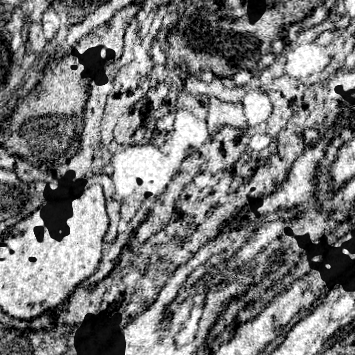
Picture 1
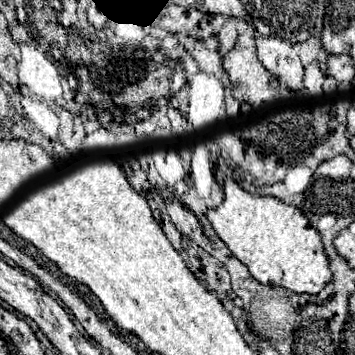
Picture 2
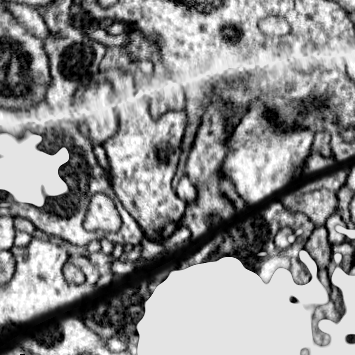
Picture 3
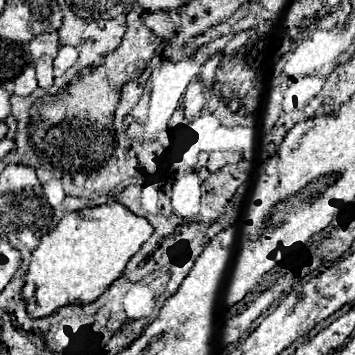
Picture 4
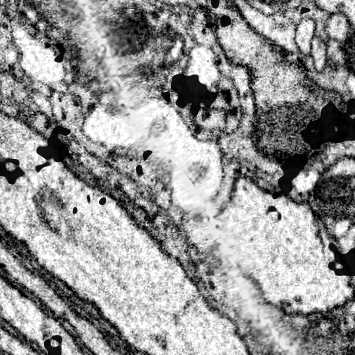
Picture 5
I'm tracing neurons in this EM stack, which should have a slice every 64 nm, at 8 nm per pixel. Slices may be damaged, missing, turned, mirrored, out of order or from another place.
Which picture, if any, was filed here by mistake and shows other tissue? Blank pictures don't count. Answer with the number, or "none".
3

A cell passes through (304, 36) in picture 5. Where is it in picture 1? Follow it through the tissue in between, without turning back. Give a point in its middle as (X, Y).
(50, 23)

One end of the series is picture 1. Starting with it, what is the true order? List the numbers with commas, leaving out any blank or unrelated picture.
1, 5, 2, 4

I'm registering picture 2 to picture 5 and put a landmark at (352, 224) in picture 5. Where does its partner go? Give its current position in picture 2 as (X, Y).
(345, 218)

